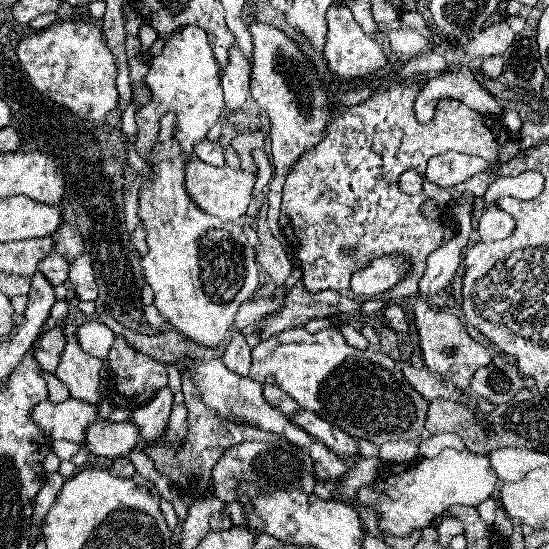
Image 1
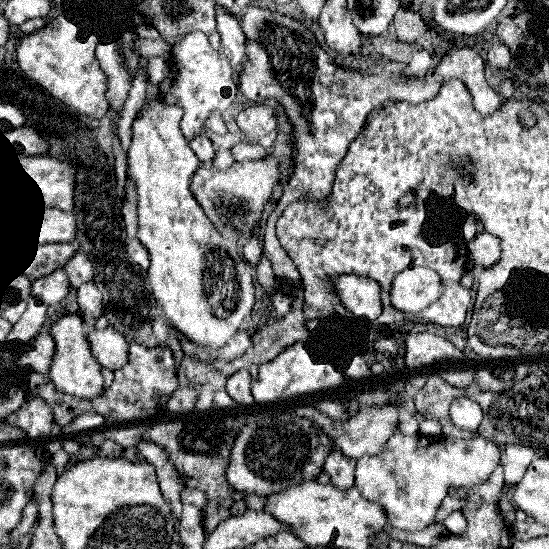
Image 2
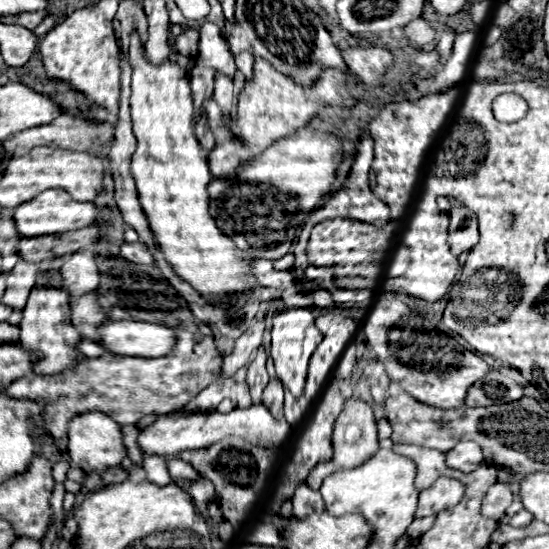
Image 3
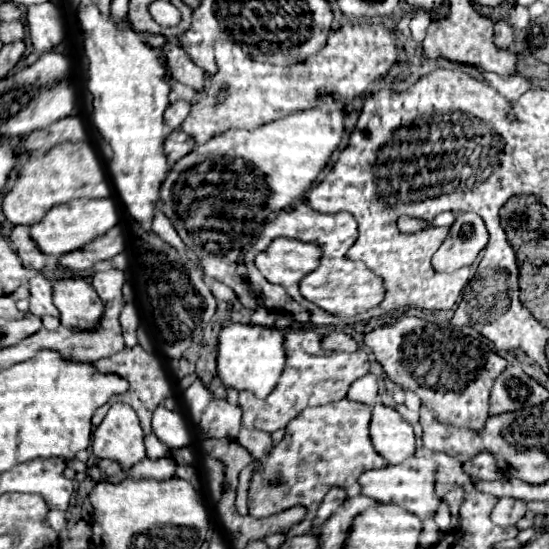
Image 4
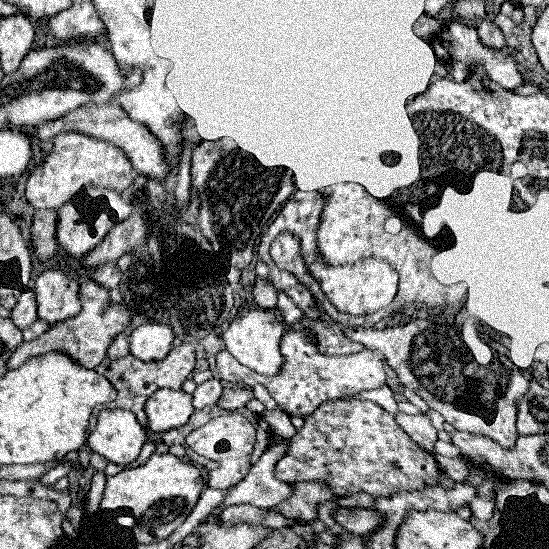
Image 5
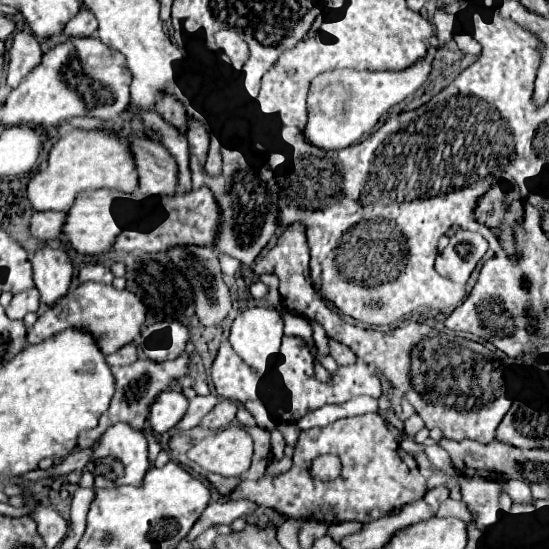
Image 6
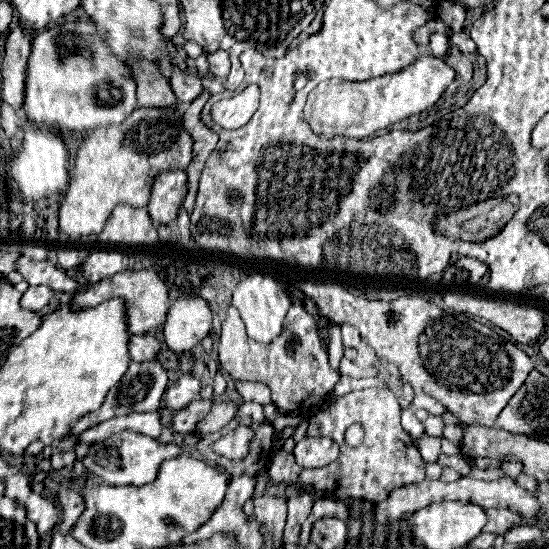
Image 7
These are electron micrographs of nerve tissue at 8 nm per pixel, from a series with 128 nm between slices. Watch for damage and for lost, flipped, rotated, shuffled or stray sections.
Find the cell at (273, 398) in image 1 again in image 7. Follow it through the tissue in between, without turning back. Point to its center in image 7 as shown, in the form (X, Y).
(222, 413)

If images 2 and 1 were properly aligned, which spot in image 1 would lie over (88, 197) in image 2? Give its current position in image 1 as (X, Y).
(87, 189)

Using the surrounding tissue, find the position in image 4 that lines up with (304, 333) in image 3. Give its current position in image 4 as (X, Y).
(276, 350)

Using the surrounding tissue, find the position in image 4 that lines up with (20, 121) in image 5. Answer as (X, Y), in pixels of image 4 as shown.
(37, 123)

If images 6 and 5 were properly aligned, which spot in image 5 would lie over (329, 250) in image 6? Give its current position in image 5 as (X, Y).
(324, 234)

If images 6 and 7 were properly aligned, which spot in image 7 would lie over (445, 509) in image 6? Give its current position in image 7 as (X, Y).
(449, 489)

